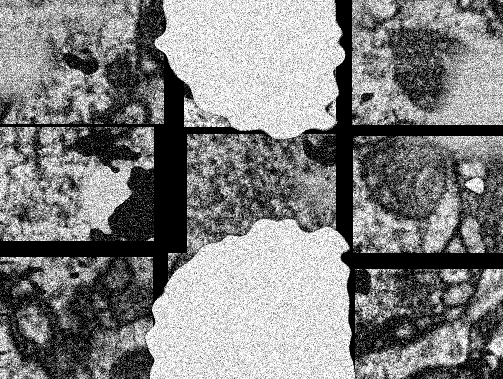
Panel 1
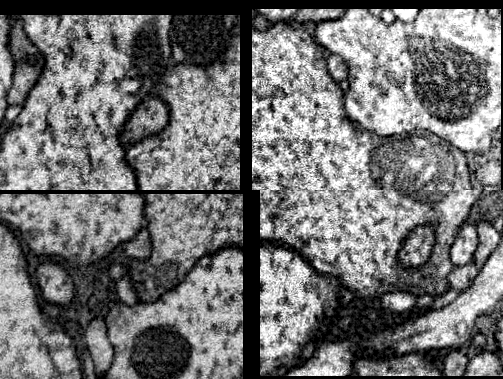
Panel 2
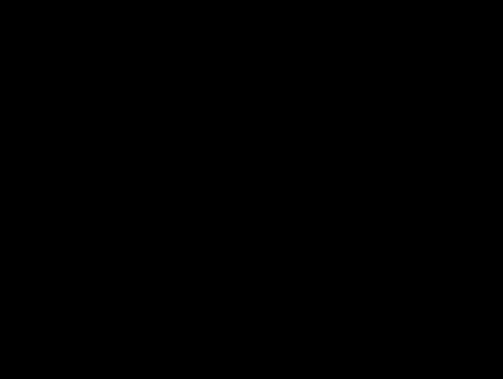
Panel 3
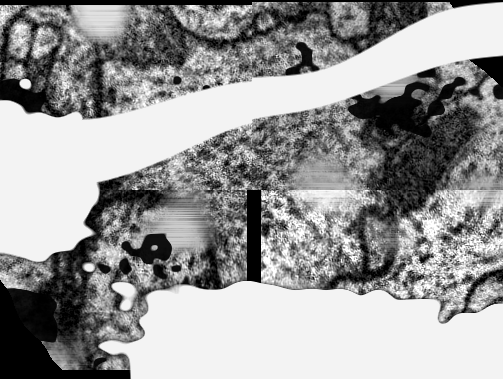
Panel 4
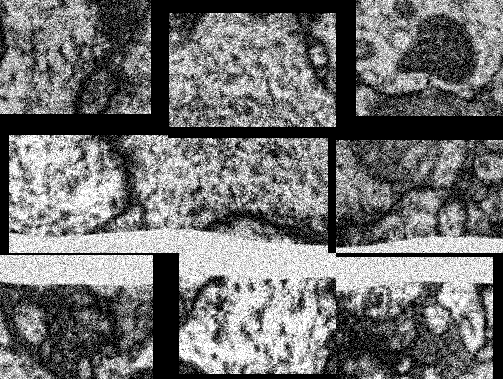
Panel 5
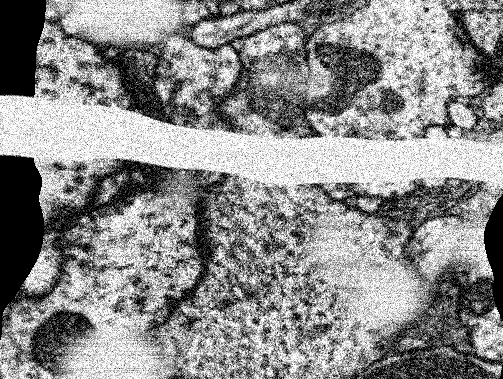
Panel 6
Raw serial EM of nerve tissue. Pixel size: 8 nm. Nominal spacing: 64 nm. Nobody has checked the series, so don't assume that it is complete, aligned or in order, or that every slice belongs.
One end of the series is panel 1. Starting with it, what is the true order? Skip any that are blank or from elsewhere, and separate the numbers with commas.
1, 2, 4, 5, 6

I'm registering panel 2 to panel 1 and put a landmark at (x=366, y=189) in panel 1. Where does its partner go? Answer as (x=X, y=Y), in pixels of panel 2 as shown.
(x=374, y=181)

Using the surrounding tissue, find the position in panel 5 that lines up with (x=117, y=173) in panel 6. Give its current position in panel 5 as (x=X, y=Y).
(x=336, y=361)

